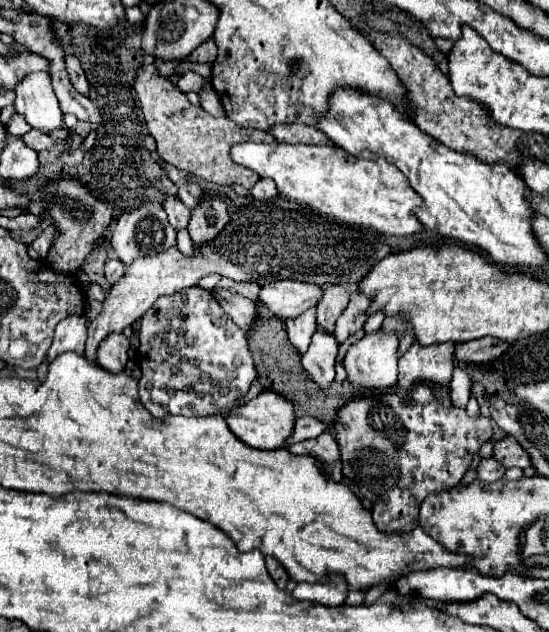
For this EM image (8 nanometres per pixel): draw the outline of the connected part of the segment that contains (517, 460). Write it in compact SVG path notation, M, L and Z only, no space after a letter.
M504 437L500 441L494 443L494 453L492 457L504 465L506 469L510 467L518 467L518 469L526 469L530 467L530 457L526 455L526 451L518 445L516 439L510 439L510 437Z

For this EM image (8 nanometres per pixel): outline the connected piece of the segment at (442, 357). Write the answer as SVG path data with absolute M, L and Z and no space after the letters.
M414 343L410 347L410 351L406 351L406 355L402 355L402 359L398 361L398 391L410 391L416 383L430 383L430 385L438 385L440 389L448 387L452 373L454 373L454 355L452 355L454 343L438 343L438 345L430 345L430 347L422 347L420 343Z

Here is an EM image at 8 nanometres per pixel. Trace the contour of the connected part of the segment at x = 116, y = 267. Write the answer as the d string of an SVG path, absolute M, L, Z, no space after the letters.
M110 257L110 259L106 261L106 267L104 267L104 275L106 275L106 279L114 285L114 283L118 283L118 279L122 279L122 273L124 273L124 265L122 265L122 261L116 259L116 257Z

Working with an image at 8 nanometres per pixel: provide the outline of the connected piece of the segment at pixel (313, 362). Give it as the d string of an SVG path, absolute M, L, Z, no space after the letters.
M316 331L308 351L302 355L302 367L308 371L310 379L320 387L326 389L334 381L334 363L338 355L338 343L332 333Z

